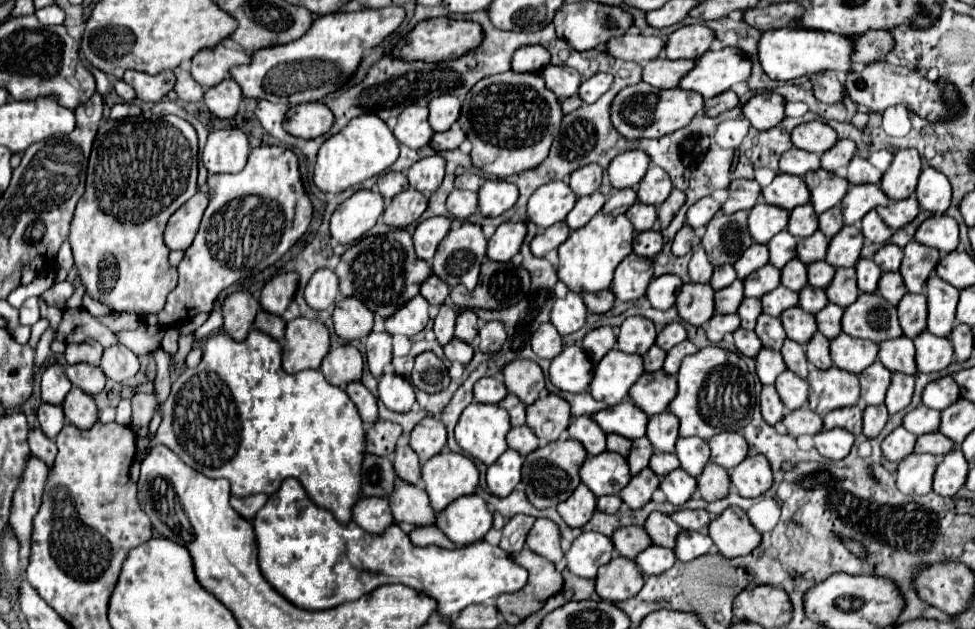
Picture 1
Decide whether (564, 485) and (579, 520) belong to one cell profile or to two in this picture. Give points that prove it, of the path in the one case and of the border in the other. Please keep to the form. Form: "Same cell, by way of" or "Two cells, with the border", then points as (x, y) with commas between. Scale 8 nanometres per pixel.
Two cells, with the border (557, 508), (559, 504), (562, 504), (562, 501), (566, 501), (574, 493), (581, 482)

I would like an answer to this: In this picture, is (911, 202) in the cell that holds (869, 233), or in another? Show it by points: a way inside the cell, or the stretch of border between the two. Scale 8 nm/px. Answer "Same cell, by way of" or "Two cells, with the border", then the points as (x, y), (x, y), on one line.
Two cells, with the border (876, 210), (880, 214), (880, 217), (886, 222), (886, 225), (895, 230)

